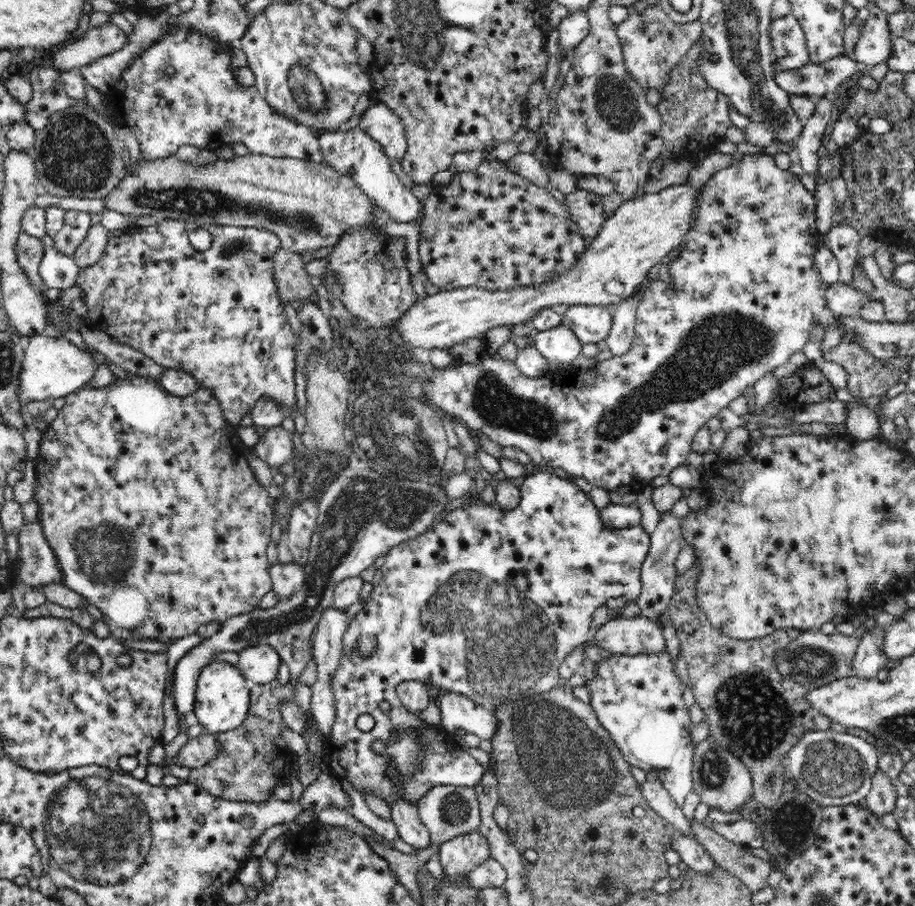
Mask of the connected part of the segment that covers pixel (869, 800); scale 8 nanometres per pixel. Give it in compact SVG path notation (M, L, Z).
M878 769L876 776L871 780L870 792L863 799L862 804L880 817L883 814L890 814L894 810L896 799L897 788L893 780Z

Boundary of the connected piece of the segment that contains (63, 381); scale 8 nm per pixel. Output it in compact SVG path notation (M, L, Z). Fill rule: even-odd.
M37 334L29 337L29 344L20 370L20 386L17 387L17 400L21 406L32 401L53 401L66 397L92 380L96 370L94 358L68 339Z

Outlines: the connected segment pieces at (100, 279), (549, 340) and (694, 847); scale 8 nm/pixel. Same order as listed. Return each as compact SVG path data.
M165 219L155 226L136 228L136 232L132 232L132 234L123 234L118 238L110 237L102 259L96 262L96 265L80 270L77 280L78 287L82 290L81 304L87 308L85 321L88 322L92 330L100 330L109 334L116 341L142 352L165 369L181 368L189 372L199 386L207 387L207 390L211 390L211 394L215 395L215 399L219 402L223 415L230 426L237 428L244 414L250 413L254 405L258 404L264 397L268 400L278 401L280 409L284 411L284 416L294 418L295 414L291 408L296 404L296 395L294 395L294 392L296 392L296 384L294 383L295 337L292 334L292 328L288 323L288 317L286 317L284 306L277 292L274 267L272 267L272 257L281 248L280 238L268 232L268 230L240 226L206 225L204 228L212 235L212 246L204 252L198 252L191 246L188 238L190 232L198 227L200 226L194 225L191 221Z
M562 324L544 332L538 331L534 340L533 347L552 370L572 367L583 346L576 333Z
M679 833L672 840L671 848L676 850L687 866L698 873L711 873L718 865L709 855L709 852L702 847L695 838Z

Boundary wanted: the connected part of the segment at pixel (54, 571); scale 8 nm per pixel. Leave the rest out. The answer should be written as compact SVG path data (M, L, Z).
M25 523L18 530L19 551L15 563L16 574L18 574L24 584L30 586L42 586L42 584L52 584L52 582L63 581L63 569L55 557L47 538L43 535L43 526L38 523Z

